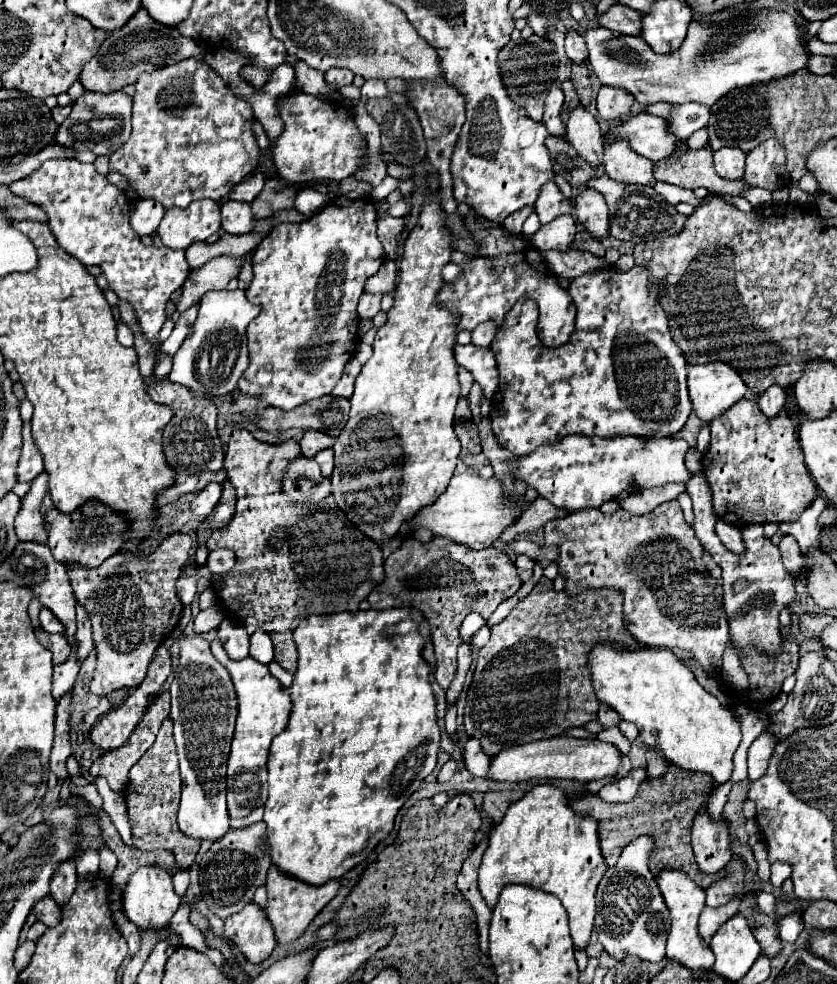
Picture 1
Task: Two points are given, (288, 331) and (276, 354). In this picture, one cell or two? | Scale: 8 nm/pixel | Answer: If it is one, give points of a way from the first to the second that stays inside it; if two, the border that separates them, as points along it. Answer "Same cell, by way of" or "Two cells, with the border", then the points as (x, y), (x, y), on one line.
Same cell, by way of (281, 345)

